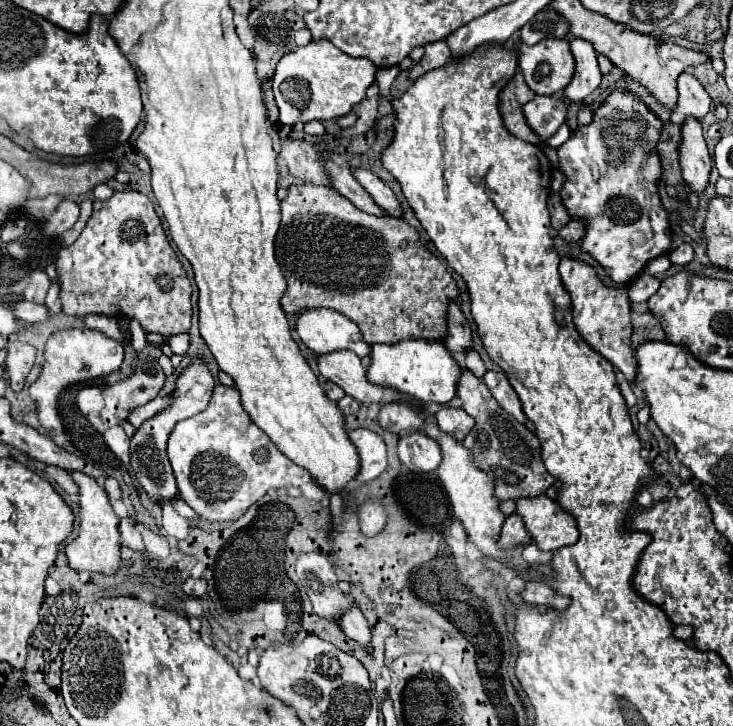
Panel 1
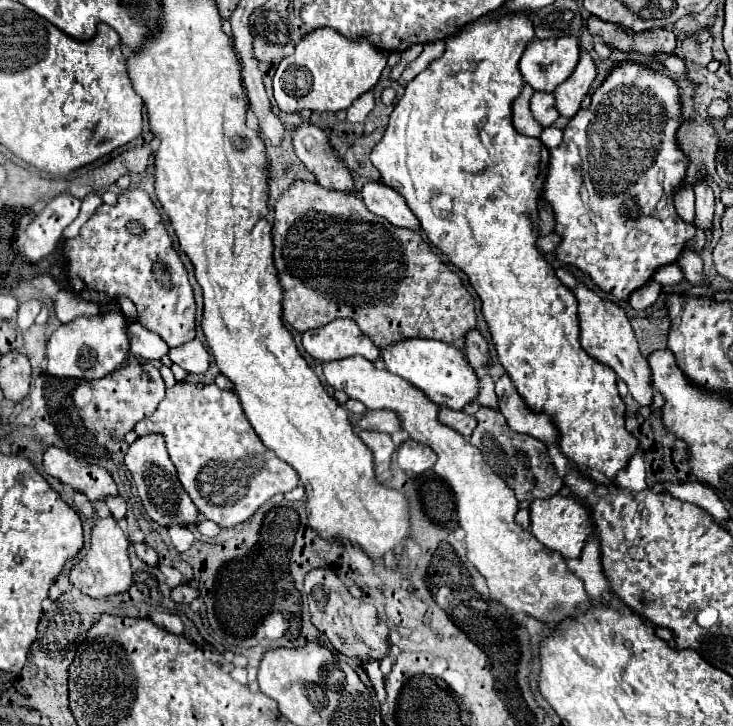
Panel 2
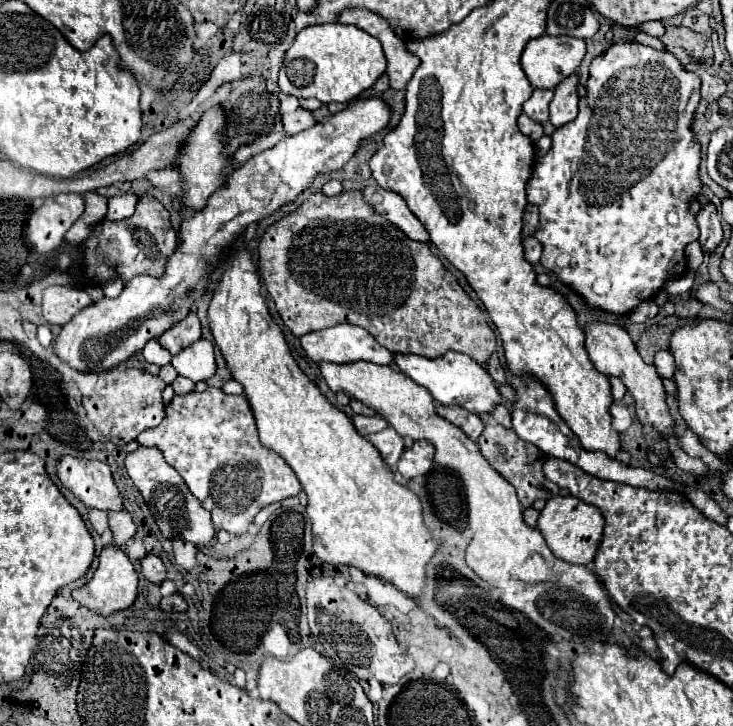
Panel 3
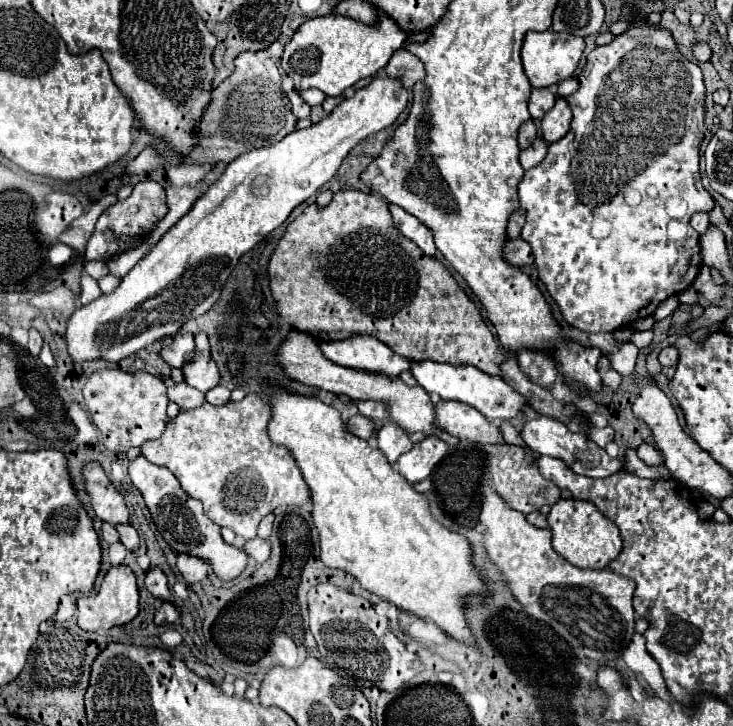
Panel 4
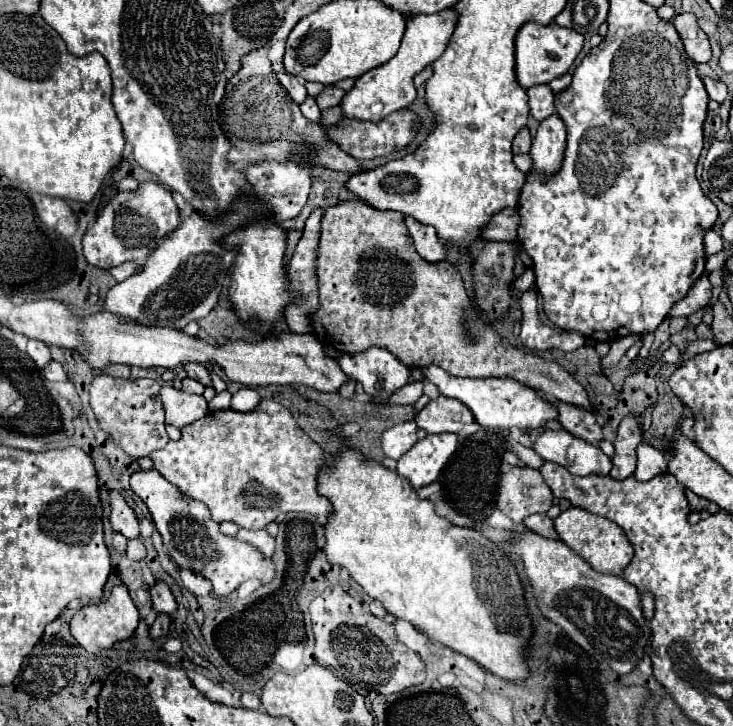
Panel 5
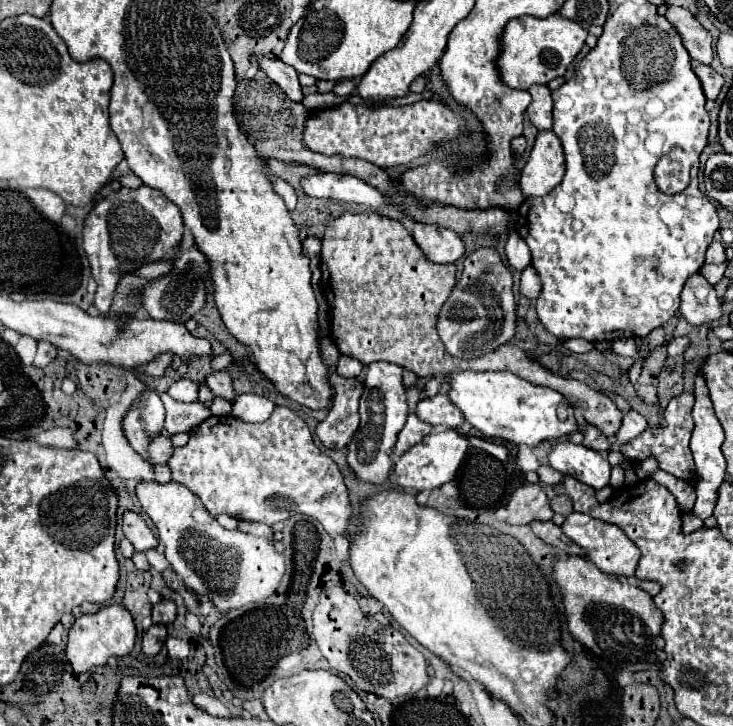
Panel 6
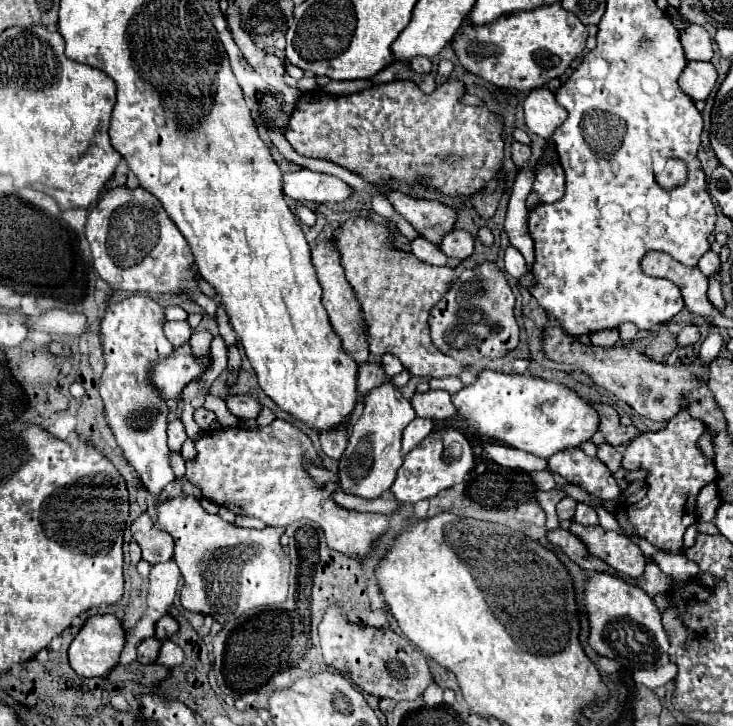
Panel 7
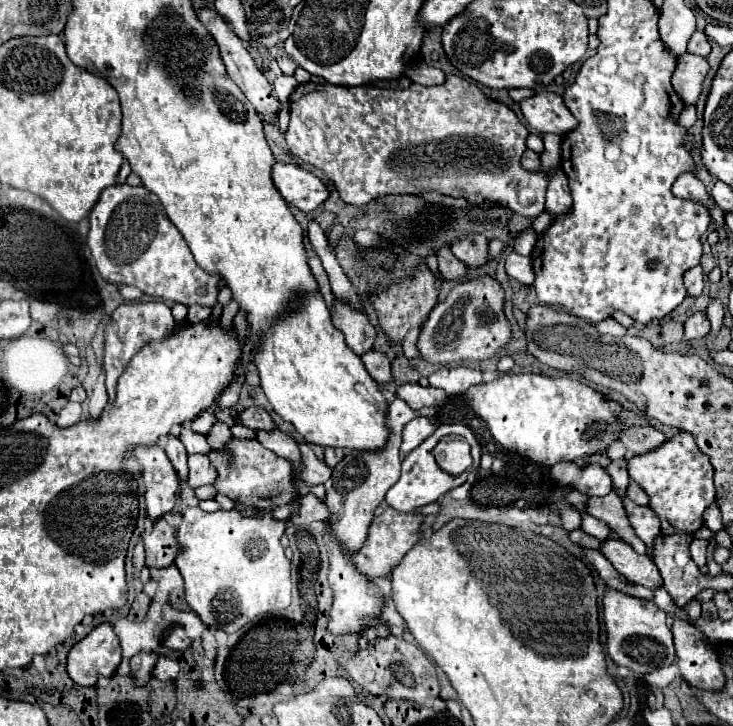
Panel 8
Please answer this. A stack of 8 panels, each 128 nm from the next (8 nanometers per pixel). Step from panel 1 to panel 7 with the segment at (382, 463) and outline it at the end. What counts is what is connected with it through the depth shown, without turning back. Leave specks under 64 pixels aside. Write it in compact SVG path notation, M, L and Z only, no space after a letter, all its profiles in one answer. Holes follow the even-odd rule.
M414 418L402 436L402 454L408 454L412 448L416 448L434 428L434 422L430 418Z

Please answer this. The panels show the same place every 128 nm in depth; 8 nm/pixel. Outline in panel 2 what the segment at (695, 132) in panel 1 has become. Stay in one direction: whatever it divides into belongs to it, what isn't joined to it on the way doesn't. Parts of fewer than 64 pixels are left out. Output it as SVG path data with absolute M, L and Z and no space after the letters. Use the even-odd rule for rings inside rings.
M700 180L694 186L694 194L696 194L696 218L694 224L698 230L712 230L712 220L714 220L714 194L712 188Z

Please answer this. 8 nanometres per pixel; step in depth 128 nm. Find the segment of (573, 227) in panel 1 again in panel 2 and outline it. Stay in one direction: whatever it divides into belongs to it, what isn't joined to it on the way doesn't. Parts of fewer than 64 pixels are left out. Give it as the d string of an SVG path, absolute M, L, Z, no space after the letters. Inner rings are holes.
M552 232L552 234L548 234L548 236L540 236L540 238L538 238L538 248L540 248L542 252L550 254L550 252L554 252L554 248L558 246L558 242L560 242L560 236L556 236L556 234Z

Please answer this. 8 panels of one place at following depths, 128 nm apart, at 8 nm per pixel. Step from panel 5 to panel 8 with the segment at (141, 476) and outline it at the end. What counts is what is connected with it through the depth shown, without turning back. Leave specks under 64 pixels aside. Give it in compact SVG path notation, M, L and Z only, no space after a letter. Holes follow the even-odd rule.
M188 508L182 516L182 524L178 528L178 542L182 544L182 552L176 558L176 566L186 582L186 602L200 616L206 626L220 628L228 634L240 630L244 624L254 620L260 614L268 614L272 610L286 608L290 604L290 562L284 556L284 548L280 538L286 526L282 520L272 516L272 510L258 510L258 516L242 516L236 510L218 510L204 512L200 508ZM254 582L260 582L254 586Z

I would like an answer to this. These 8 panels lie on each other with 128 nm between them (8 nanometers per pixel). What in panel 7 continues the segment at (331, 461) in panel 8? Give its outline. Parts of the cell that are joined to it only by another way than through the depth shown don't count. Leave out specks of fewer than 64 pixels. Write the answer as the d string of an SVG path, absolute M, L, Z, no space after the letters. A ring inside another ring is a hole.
M344 426L330 430L330 432L320 432L320 444L328 458L338 460L346 450L346 442L348 442L348 434L346 434Z

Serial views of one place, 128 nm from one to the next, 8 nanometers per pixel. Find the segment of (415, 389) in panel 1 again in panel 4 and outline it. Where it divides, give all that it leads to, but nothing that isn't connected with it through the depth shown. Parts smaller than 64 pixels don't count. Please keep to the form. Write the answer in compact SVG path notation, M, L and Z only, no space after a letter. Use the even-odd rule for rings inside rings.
M412 362L412 374L428 394L436 394L442 400L458 400L458 402L470 404L480 414L484 414L488 420L496 420L496 418L512 420L524 412L524 406L528 406L528 400L520 392L516 392L506 380L502 380L500 376L488 376L474 366L450 366L450 364L440 364L440 362Z

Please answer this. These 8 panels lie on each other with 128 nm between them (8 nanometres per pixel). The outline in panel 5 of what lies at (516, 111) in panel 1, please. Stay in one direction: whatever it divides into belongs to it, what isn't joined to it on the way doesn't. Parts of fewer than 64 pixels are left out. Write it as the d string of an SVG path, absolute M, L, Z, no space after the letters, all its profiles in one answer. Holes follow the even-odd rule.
M522 128L516 138L514 138L514 146L512 146L514 154L526 154L530 150L530 134L528 128Z

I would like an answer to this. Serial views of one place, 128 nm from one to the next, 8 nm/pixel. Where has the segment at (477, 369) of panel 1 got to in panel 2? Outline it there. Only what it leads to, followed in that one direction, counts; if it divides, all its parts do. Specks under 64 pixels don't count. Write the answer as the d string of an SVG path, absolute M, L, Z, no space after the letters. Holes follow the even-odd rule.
M480 376L480 394L478 394L478 400L482 406L486 408L498 408L498 400L496 400L496 394L494 394L494 382L490 376Z

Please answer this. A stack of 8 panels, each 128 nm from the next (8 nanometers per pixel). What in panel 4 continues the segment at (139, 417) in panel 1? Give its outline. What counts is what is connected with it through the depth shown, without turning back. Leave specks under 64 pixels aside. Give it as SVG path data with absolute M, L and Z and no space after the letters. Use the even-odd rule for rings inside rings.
M258 394L222 406L202 404L192 412L180 412L162 438L142 444L142 456L168 468L188 496L200 500L210 520L232 528L244 540L256 536L258 524L278 506L302 506L310 500L310 488L286 446L272 444L266 428L272 408Z

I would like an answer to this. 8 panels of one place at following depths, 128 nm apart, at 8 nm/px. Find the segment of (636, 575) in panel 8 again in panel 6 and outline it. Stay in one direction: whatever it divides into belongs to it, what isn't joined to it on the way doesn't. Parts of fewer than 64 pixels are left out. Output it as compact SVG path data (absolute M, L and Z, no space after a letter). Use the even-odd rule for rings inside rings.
M572 512L564 520L562 530L570 540L574 540L578 546L582 546L586 550L586 558L590 558L602 572L618 574L618 576L634 576L638 560L640 560L640 552L634 546L634 542L628 540L628 536L618 526L602 522L602 520L596 520L596 518L588 516L588 514Z

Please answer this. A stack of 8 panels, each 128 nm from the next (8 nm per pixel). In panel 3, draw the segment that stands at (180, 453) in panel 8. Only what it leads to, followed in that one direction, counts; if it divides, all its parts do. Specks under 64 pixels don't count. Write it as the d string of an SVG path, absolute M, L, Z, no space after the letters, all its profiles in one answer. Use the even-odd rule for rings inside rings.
M178 376L178 378L172 382L172 388L174 388L174 394L180 394L180 396L184 396L184 394L190 394L190 392L194 392L194 390L196 390L196 384L194 384L192 380L184 378L184 376Z

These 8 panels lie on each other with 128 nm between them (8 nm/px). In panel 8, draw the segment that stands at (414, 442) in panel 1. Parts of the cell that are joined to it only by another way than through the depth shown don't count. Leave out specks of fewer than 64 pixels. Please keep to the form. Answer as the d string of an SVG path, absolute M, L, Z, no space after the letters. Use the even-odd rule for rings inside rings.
M456 422L456 424L440 424L438 430L436 430L432 436L428 436L418 448L414 448L414 452L410 452L410 454L402 460L400 480L398 480L398 482L388 490L388 494L386 494L386 504L388 504L390 508L394 508L394 510L398 510L398 512L414 512L416 508L422 508L422 506L426 506L426 504L438 502L446 492L450 492L452 488L456 488L456 486L460 486L460 484L466 482L468 472L464 472L464 474L460 474L460 476L450 476L448 472L444 472L444 470L436 464L436 460L434 460L434 456L432 456L432 448L434 448L434 446L438 444L438 440L440 440L442 436L446 436L446 434L460 434L460 436L464 436L464 438L470 442L470 446L472 446L472 456L474 456L472 470L478 470L478 466L480 466L480 442L478 442L476 434L472 432L472 428L466 426L466 424L462 424L462 422Z

